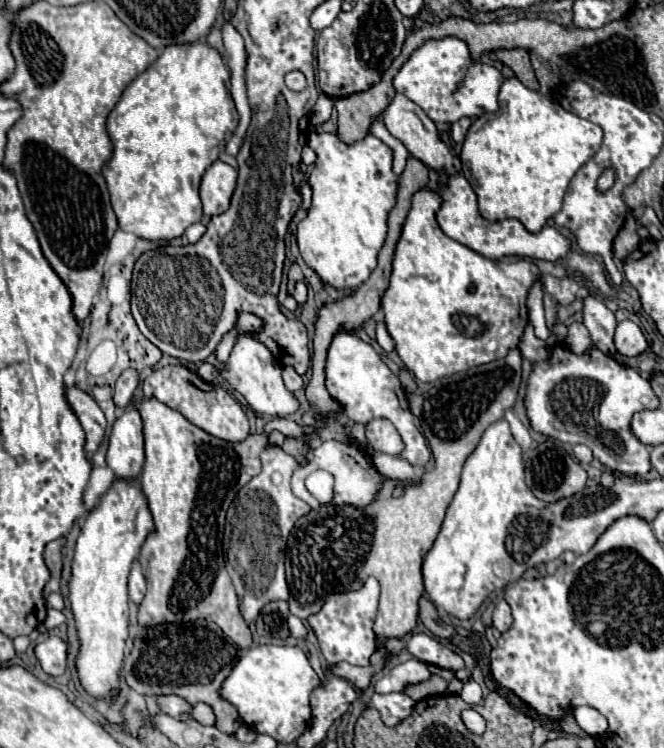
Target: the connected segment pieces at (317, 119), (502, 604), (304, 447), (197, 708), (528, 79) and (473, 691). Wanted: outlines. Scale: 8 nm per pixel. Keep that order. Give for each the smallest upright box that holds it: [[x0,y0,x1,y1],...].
[[313,95,335,125],[493,599,513,633],[281,439,309,459],[191,703,215,725],[495,49,539,91],[461,681,481,705]]

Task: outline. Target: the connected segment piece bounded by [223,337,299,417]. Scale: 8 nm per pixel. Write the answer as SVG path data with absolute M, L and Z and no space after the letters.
M251 337L237 339L223 377L247 399L247 403L257 413L271 415L271 417L287 417L287 415L299 411L297 397L283 385L279 363L275 361L271 351L263 343L259 343L259 341L251 339Z

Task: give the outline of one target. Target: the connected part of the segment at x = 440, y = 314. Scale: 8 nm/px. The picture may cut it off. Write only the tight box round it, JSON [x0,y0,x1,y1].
[381,189,539,383]

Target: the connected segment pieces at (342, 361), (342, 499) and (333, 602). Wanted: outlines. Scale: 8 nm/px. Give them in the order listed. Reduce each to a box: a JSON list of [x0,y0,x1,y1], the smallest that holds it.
[[325,329,431,465],[293,441,381,507],[307,577,379,667]]

